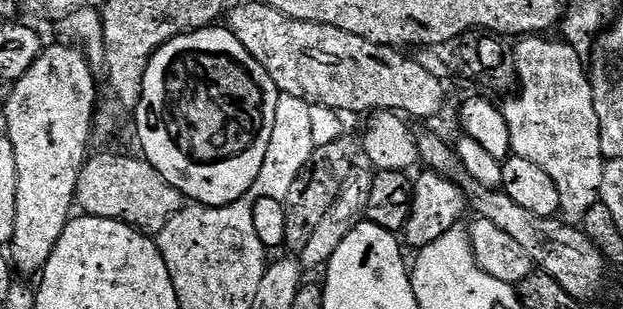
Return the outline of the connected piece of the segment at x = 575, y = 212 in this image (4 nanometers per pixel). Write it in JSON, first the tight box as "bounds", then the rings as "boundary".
{"bounds":[503,35,607,219],"boundary":[[[526,35],[516,42],[519,88],[509,98],[514,97],[503,105],[503,112],[510,132],[512,156],[531,159],[531,163],[543,167],[543,171],[551,175],[555,187],[559,190],[561,213],[569,219],[580,219],[601,200],[603,171],[607,158],[601,150],[601,124],[599,115],[595,115],[593,88],[589,82],[586,62],[573,45],[561,39],[548,41],[549,39],[545,35]]]}

